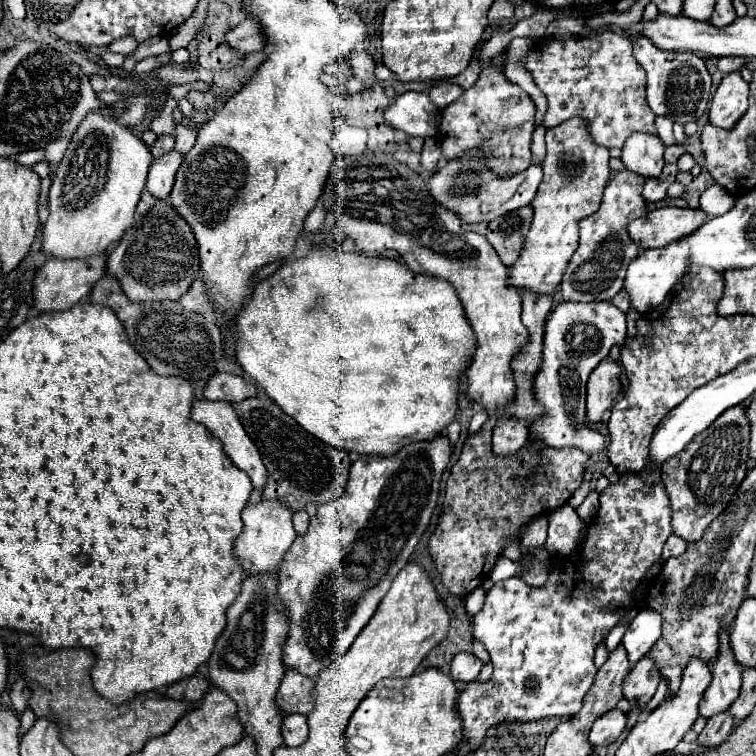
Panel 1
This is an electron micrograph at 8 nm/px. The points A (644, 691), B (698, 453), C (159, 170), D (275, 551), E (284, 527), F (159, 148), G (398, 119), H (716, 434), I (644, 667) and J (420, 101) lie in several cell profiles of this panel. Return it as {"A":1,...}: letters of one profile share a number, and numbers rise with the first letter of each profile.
{"A":1,"B":2,"C":3,"D":4,"E":4,"F":5,"G":6,"H":2,"I":1,"J":6}

